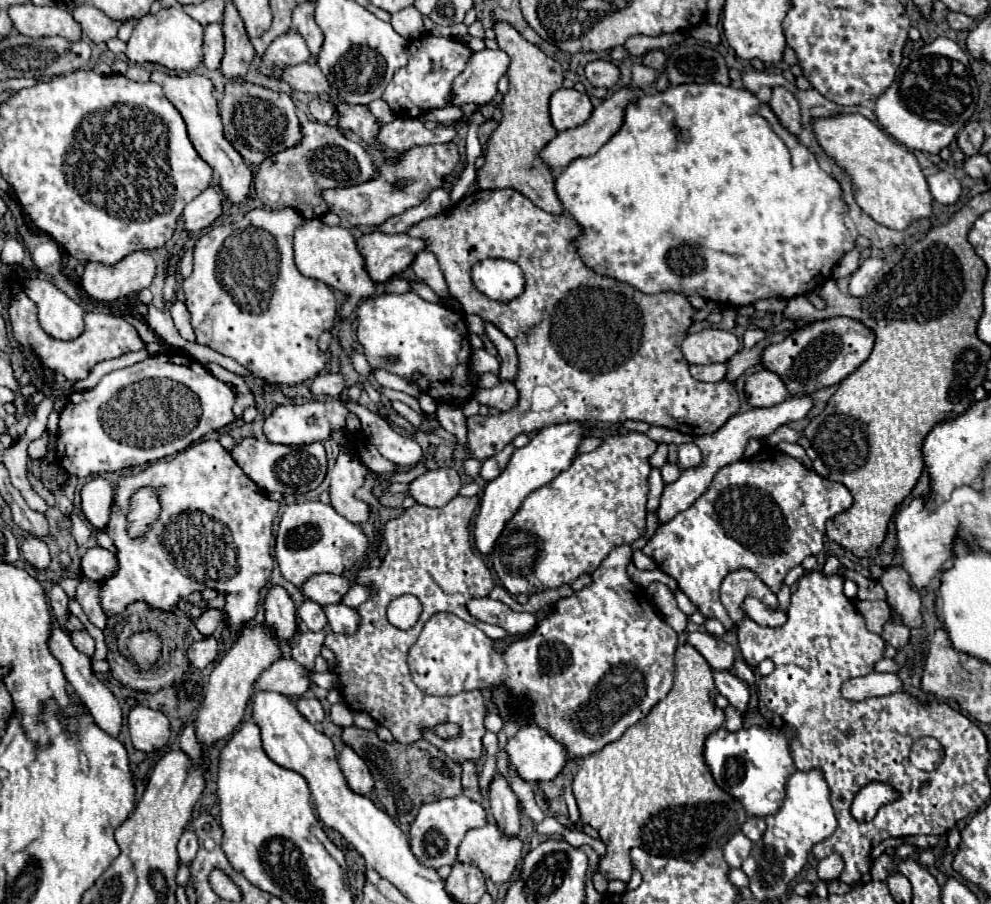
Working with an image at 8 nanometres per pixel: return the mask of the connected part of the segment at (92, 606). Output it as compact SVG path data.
M83 579L83 581L79 583L79 587L77 587L77 597L75 597L75 599L77 599L79 605L83 607L85 615L89 617L89 621L91 621L95 627L103 629L103 627L105 627L105 621L107 621L107 615L105 615L101 603L99 603L99 587L101 587L101 585L99 585L97 581Z

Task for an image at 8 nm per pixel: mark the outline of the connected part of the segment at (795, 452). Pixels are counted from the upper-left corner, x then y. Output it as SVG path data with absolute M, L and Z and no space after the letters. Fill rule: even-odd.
M783 441L783 443L779 443L777 445L777 449L779 451L783 451L785 455L791 455L791 457L795 457L795 459L799 459L805 467L811 467L811 459L805 455L805 449L801 447L801 445L797 445L797 443L787 443L787 441Z

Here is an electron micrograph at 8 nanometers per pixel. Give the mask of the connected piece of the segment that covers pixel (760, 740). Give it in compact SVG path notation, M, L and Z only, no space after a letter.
M751 725L739 731L719 727L707 735L703 757L715 783L725 793L739 799L749 815L767 817L783 805L785 783L797 771L791 755L791 739L795 739L795 729L787 725Z

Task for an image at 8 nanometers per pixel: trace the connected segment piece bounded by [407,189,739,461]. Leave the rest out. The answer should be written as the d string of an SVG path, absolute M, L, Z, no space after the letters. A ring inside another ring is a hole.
M479 189L463 197L457 205L451 207L451 211L443 211L443 215L423 219L423 223L415 223L415 227L411 227L411 231L407 233L411 237L423 239L425 251L437 257L441 273L445 275L445 281L449 285L449 295L461 303L463 311L475 313L493 323L513 341L517 349L519 371L515 385L519 389L519 405L507 413L487 417L473 415L467 419L469 457L479 461L489 459L521 433L531 435L547 425L571 421L621 423L627 419L635 419L649 425L677 429L691 437L711 435L719 427L723 427L723 423L727 423L731 415L739 411L735 385L727 381L701 383L689 375L689 363L681 353L681 343L687 337L687 329L693 323L691 317L695 311L689 305L687 297L679 293L645 295L629 287L627 283L619 283L611 277L603 277L587 269L573 249L573 239L579 233L579 225L573 221L573 217L551 215L533 205L525 195L515 189ZM483 259L511 259L513 263L519 263L525 275L523 295L519 295L519 299L513 299L511 303L495 303L493 299L487 299L487 295L483 295L481 291L475 291L475 285L471 283L471 267L475 263L481 263ZM541 385L549 385L553 393L561 393L563 397L549 411L537 411L531 405L533 391Z

